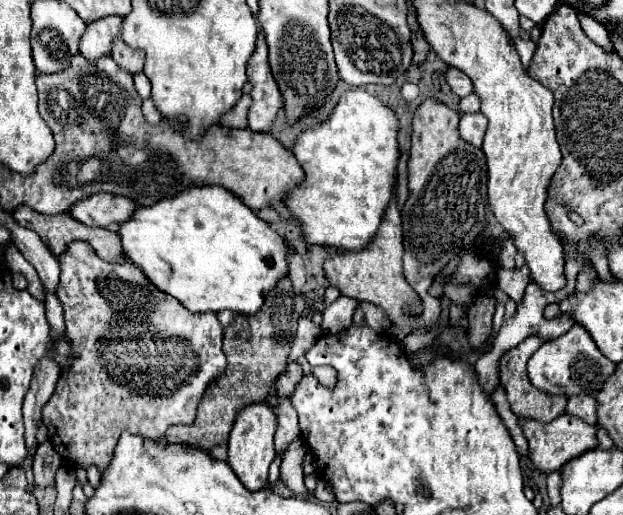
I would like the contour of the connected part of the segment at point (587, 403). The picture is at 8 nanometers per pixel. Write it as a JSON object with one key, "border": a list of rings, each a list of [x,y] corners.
{"border":[[[590,394],[570,396],[566,404],[566,414],[576,416],[586,424],[596,424],[596,400]]]}

